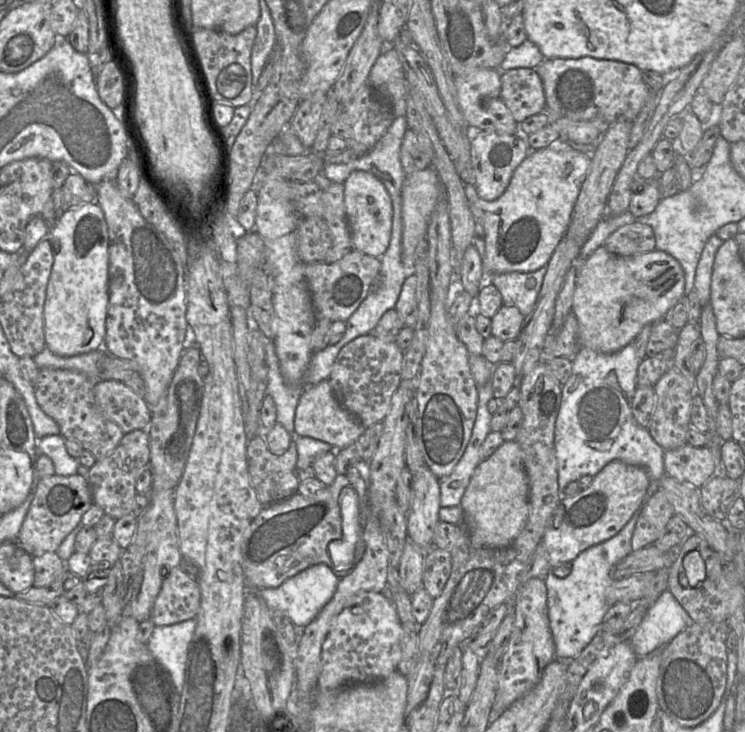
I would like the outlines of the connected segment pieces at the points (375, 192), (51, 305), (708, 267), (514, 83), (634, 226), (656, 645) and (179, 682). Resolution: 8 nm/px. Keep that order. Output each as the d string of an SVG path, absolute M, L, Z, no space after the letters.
M355 170L344 182L344 206L353 248L381 258L391 239L393 206L384 184L370 172Z
M85 203L60 212L51 224L49 240L54 262L48 281L44 303L45 344L53 354L70 357L103 348L106 334L106 318L109 302L109 246L104 213L97 203Z
M717 234L712 235L705 244L697 265L694 291L702 306L710 304L714 260L723 242Z
M513 68L502 72L501 95L518 124L546 111L543 82L534 68Z
M633 222L614 231L604 242L604 247L617 256L632 256L655 250L653 229L644 223Z
M665 590L649 607L630 639L631 647L639 658L659 652L692 623L695 622L676 598L670 591Z
M193 618L172 625L156 626L147 643L149 651L166 670L179 694L184 686L188 648L196 625L196 618Z

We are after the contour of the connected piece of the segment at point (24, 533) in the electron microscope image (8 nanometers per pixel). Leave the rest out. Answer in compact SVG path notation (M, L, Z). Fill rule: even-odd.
M54 474L40 478L15 542L32 557L45 552L56 552L67 535L81 523L83 514L93 503L88 480L80 474Z

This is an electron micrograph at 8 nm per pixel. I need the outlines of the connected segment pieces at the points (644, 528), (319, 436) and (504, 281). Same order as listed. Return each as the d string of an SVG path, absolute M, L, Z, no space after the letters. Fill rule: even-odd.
M658 490L643 508L631 540L632 552L653 545L663 534L674 509L665 494Z
M328 380L305 386L296 408L294 433L326 442L334 448L343 449L355 443L365 428L349 414L336 399Z
M547 266L534 272L508 272L487 274L486 282L493 284L500 292L503 304L515 306L524 317L528 317L534 310L539 291L542 286ZM535 279L535 286L528 288L526 281Z

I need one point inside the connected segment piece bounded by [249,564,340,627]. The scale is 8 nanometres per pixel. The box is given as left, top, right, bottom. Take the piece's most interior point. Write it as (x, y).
(301, 597)

